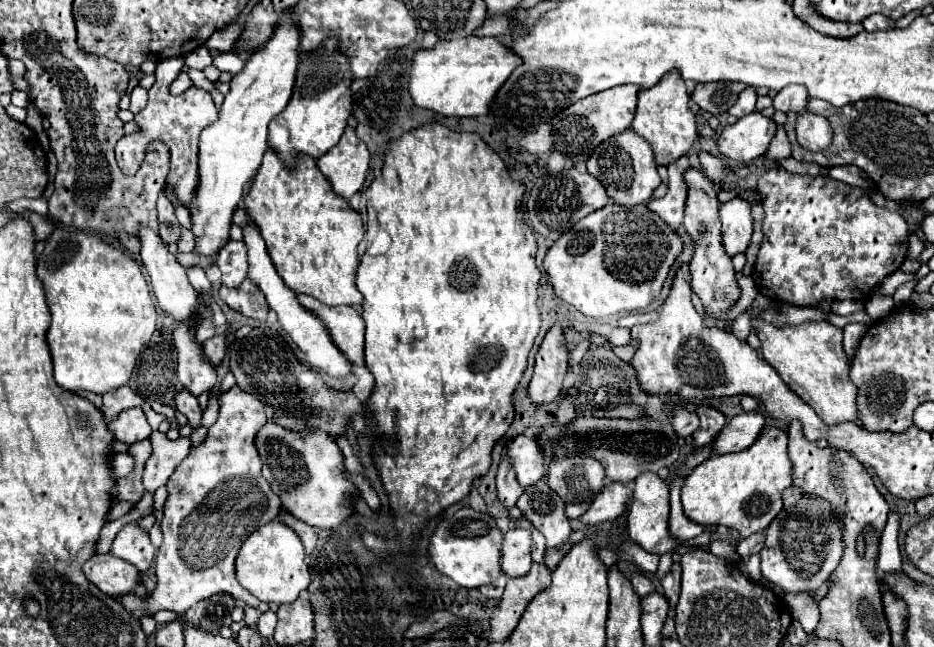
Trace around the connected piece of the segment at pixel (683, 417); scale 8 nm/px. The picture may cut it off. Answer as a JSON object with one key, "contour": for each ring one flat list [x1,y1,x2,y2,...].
{"contour":[[676,410,674,412,674,430,682,438,690,438,696,432,698,422,700,420,694,412,686,412,686,410]]}

